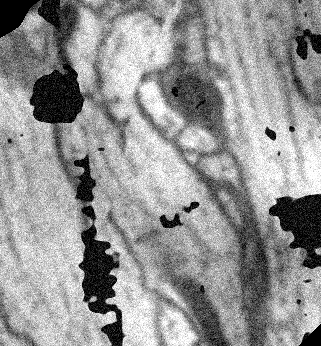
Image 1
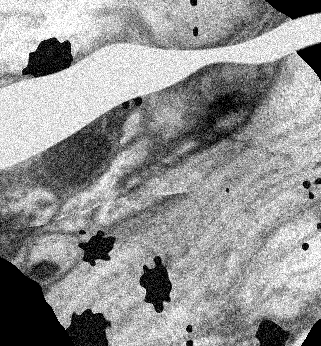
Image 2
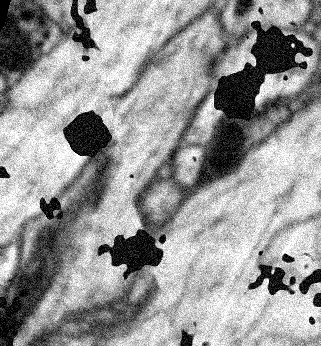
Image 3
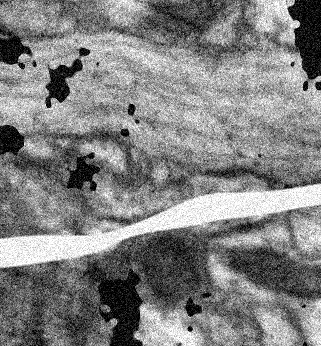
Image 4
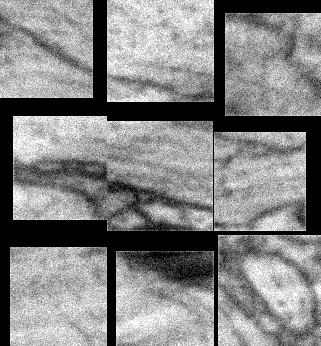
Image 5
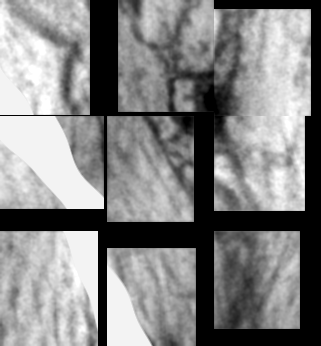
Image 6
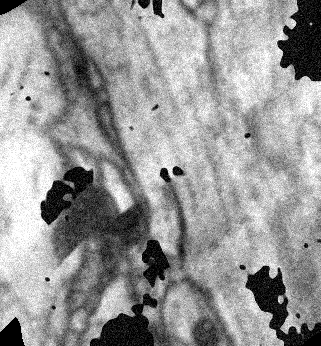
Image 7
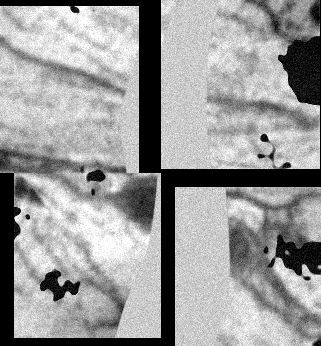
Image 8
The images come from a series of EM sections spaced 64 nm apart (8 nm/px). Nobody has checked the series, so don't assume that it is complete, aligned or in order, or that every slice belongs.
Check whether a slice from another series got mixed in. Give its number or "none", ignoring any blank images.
none

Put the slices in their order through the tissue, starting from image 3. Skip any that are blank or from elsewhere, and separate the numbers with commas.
3, 1, 6, 8, 5, 7, 2, 4

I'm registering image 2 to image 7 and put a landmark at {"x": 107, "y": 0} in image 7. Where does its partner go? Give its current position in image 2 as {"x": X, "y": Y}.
{"x": 318, "y": 114}

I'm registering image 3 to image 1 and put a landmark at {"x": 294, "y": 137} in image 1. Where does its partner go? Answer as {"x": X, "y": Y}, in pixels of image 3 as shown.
{"x": 220, "y": 266}

